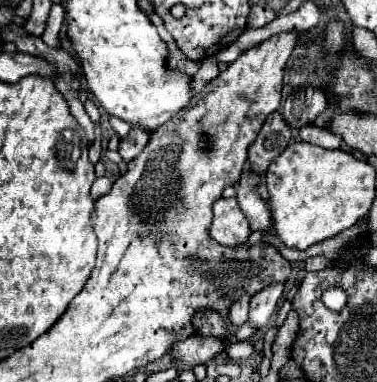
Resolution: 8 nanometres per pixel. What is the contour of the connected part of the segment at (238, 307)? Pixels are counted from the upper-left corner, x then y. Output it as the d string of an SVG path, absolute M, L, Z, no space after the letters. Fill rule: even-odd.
M242 294L232 306L230 306L230 318L234 326L242 326L248 320L248 304L250 304L250 294Z

